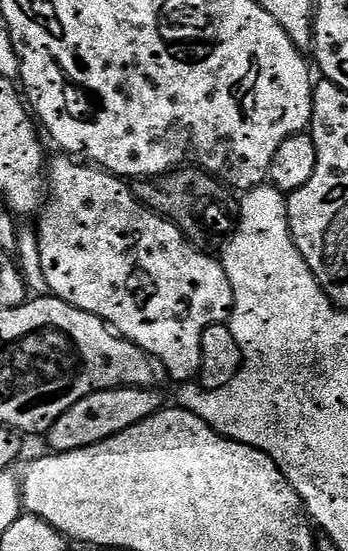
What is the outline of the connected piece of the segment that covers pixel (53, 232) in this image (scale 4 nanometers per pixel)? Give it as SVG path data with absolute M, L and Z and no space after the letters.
M60 156L61 158L52 159L51 169L48 171L47 190L51 197L44 203L40 211L39 219L41 223L36 223L35 229L37 239L39 240L39 260L43 268L43 274L47 276L49 285L49 294L54 298L61 298L67 304L79 308L83 312L91 312L96 318L102 318L108 322L110 327L122 338L129 342L134 342L143 352L155 356L166 369L166 375L181 383L187 384L191 379L193 381L200 375L202 368L201 356L201 337L207 328L218 324L228 323L233 308L233 296L231 281L227 278L227 272L224 271L222 263L215 257L210 256L204 250L198 250L192 242L186 238L185 233L175 224L171 224L166 218L156 214L147 206L142 206L136 193L131 189L130 183L126 179L118 178L115 174L110 174L107 170L92 164L86 164L81 160L74 160L69 156Z

